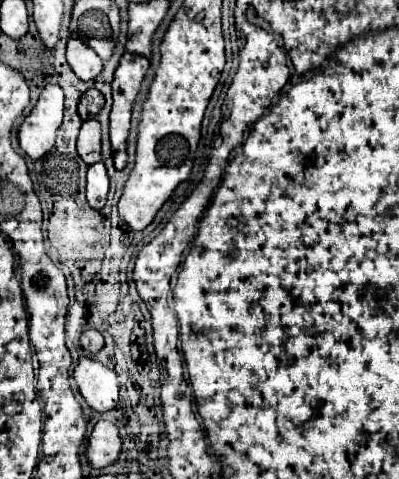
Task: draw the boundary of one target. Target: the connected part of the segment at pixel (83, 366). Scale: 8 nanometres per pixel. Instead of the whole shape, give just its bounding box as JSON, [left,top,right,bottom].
[74,356,120,412]

